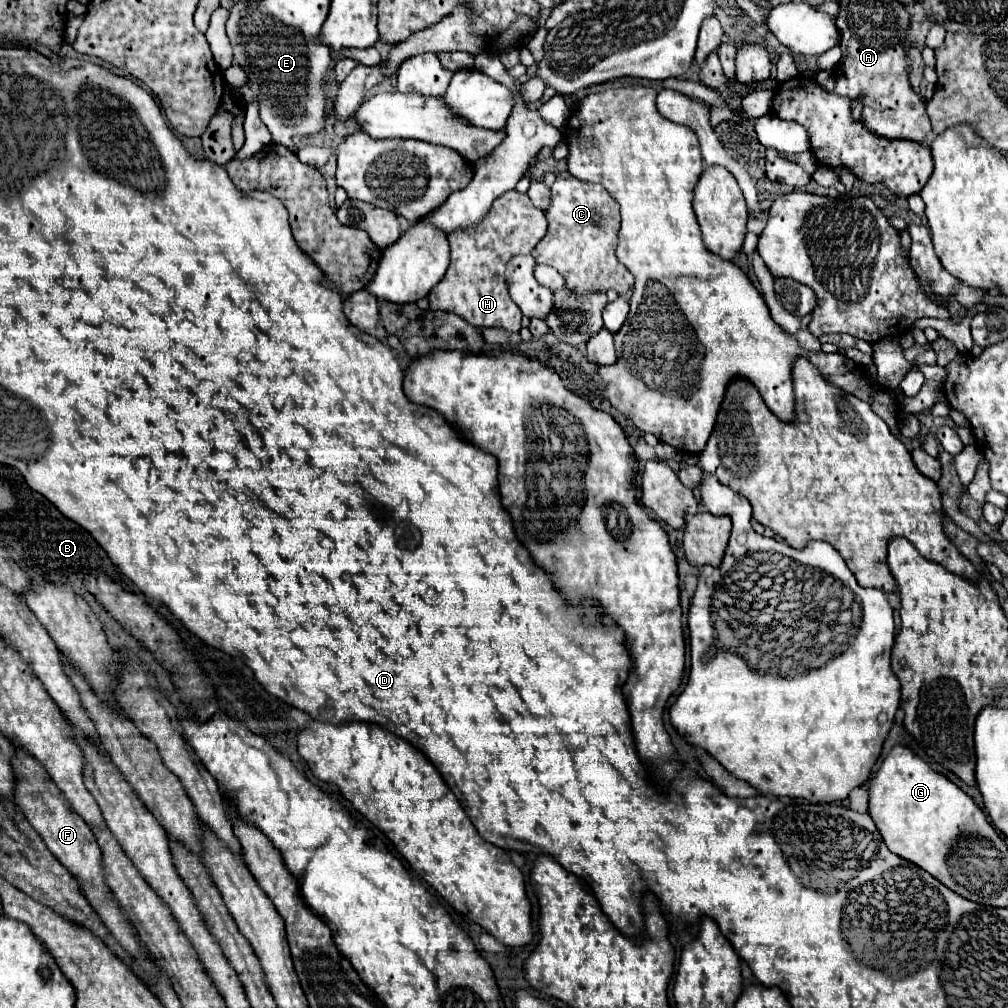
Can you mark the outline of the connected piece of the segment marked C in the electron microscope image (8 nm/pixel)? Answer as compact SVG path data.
M568 170L558 174L550 190L552 202L544 212L548 220L548 232L538 242L534 252L530 252L534 260L556 268L564 276L566 288L574 294L586 296L594 292L606 292L610 288L618 294L628 294L634 286L634 276L624 264L618 262L614 254L620 230L618 202L600 184L582 182Z

